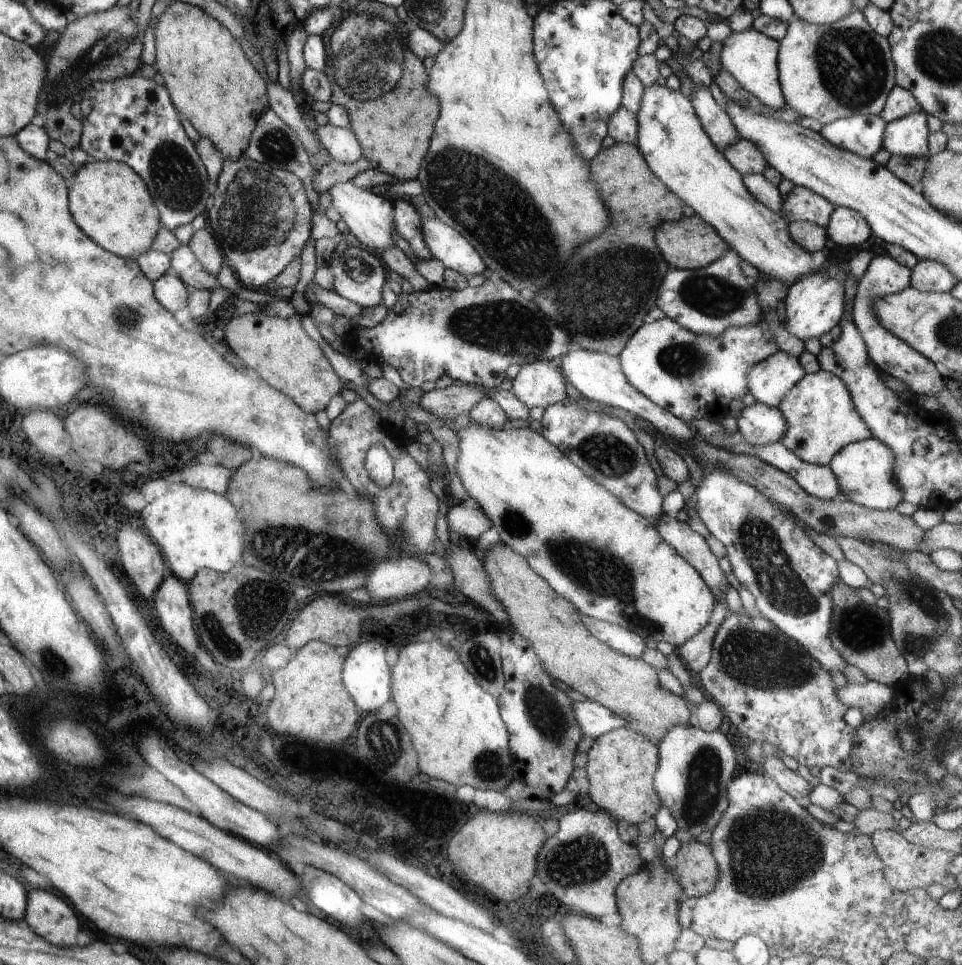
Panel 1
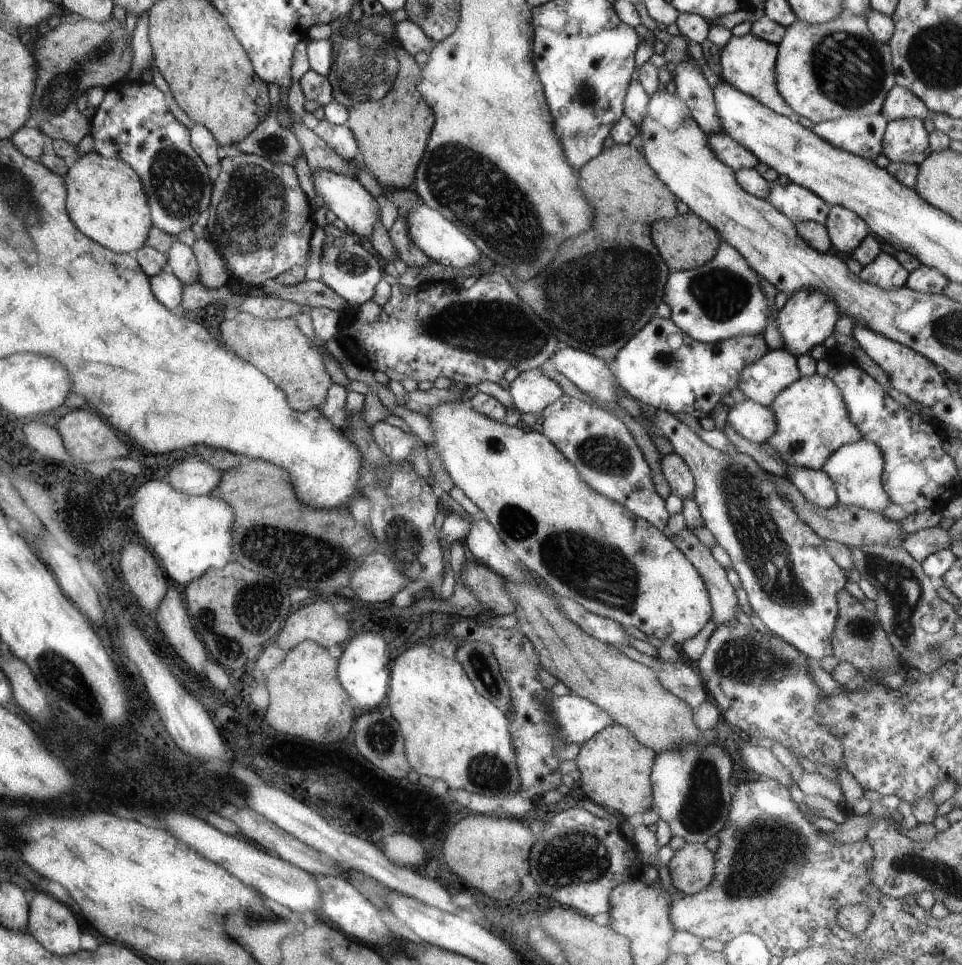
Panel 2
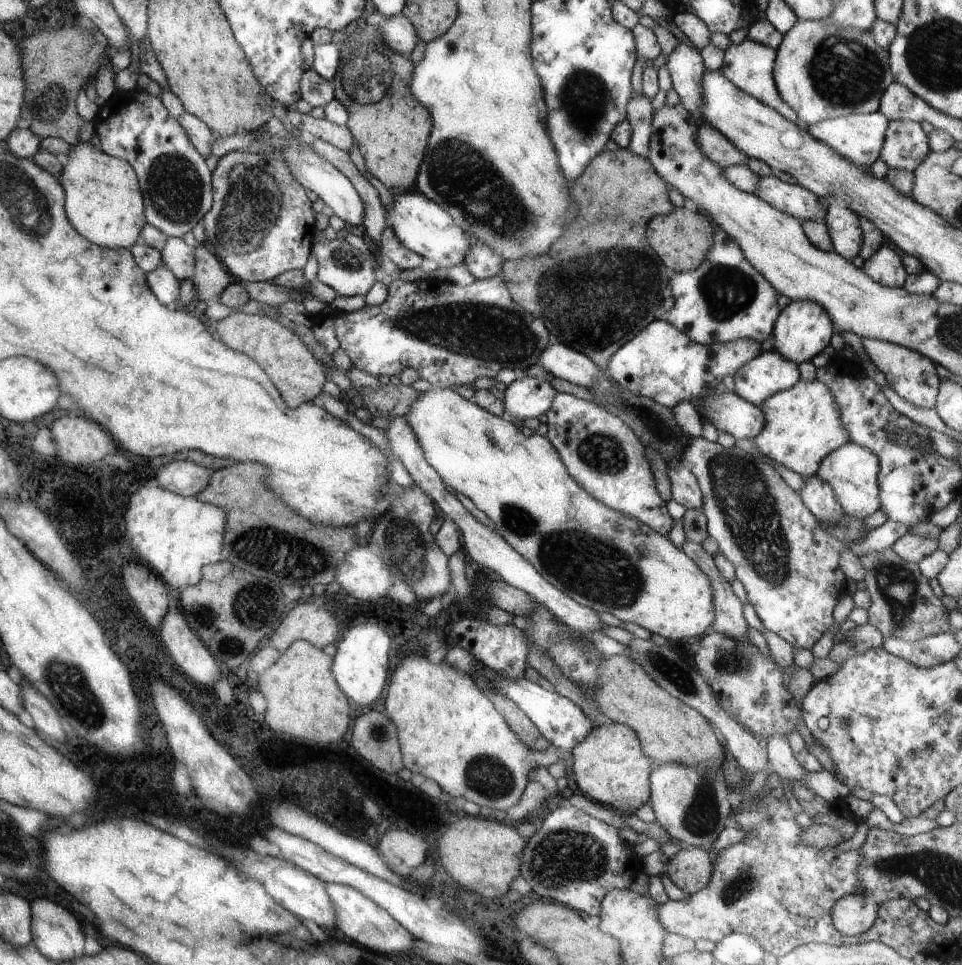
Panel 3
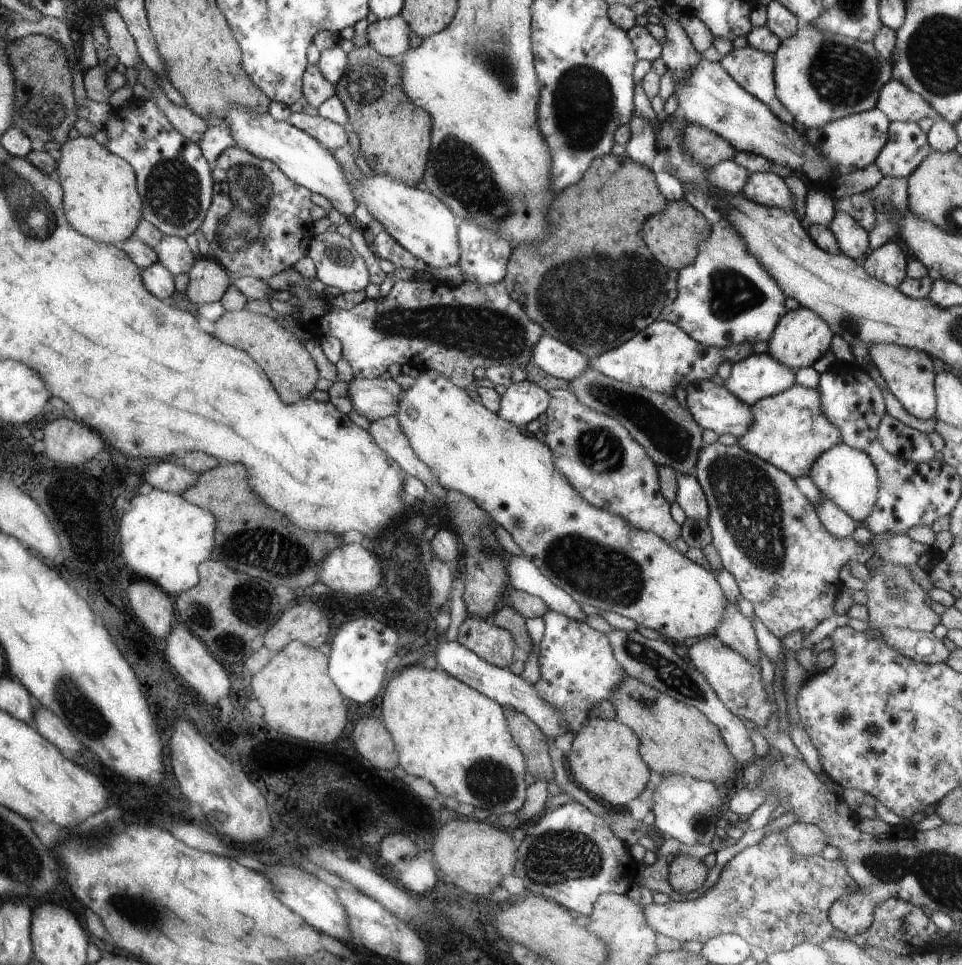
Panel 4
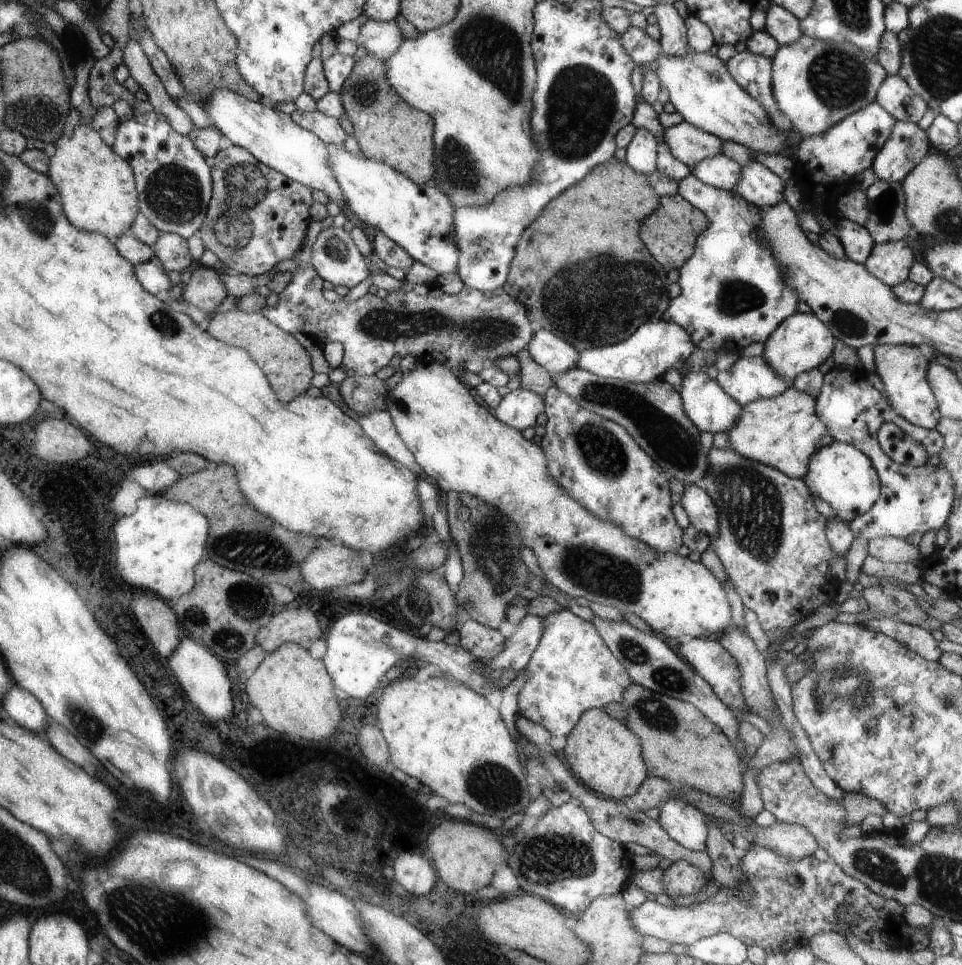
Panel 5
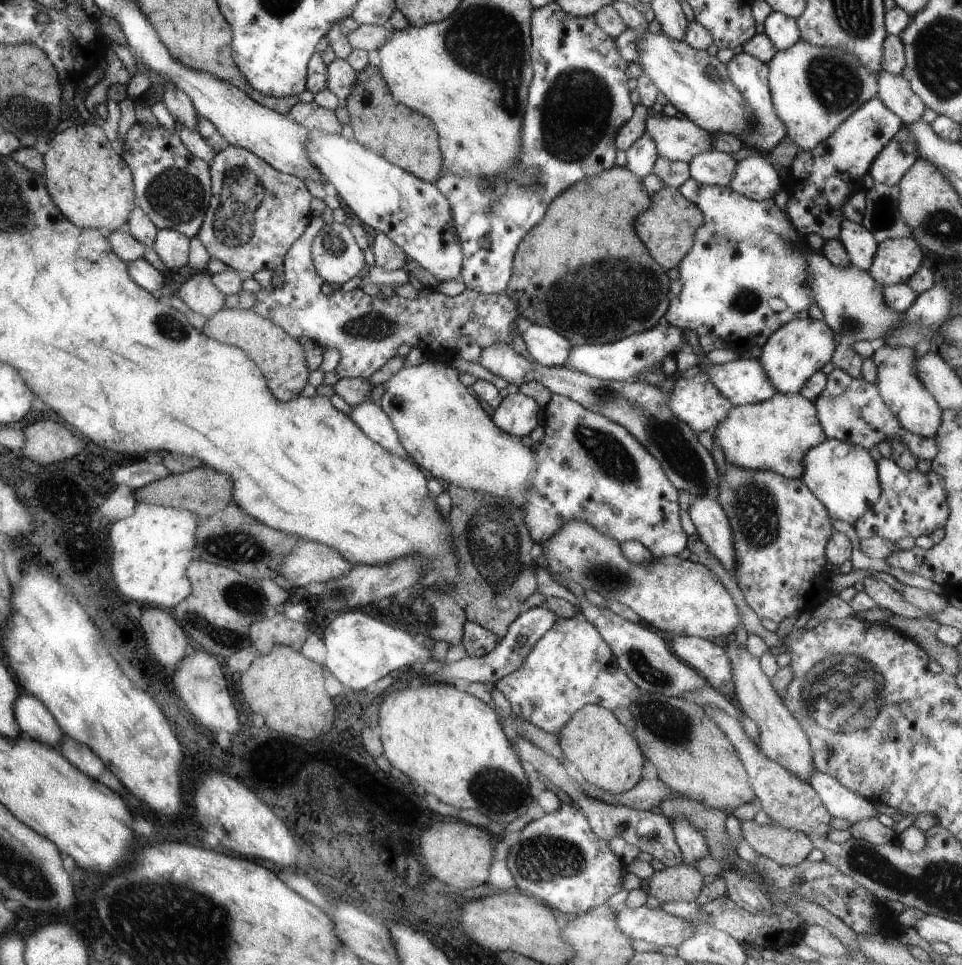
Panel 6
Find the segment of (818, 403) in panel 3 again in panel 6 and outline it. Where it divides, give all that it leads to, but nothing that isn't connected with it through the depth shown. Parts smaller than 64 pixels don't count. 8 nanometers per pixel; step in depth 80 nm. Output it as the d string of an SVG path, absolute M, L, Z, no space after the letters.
M799 393L794 396L776 394L765 402L734 405L712 430L714 440L722 450L727 464L752 472L774 472L786 479L801 479L804 454L808 448L827 440L816 415L815 402Z

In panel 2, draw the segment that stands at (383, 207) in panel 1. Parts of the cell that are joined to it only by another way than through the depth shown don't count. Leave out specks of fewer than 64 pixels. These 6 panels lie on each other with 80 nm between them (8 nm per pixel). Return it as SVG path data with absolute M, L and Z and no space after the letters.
M317 171L312 173L315 190L322 194L324 202L328 208L336 214L347 226L347 232L352 234L356 239L371 239L375 226L381 222L380 206L371 193L360 183L358 178L339 175L330 171Z

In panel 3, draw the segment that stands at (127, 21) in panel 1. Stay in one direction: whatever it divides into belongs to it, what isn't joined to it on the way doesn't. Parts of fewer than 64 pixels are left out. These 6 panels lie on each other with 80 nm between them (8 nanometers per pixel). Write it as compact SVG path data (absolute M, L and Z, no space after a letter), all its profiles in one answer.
M63 26L58 29L48 29L47 31L32 31L22 40L21 53L24 60L25 81L25 108L24 120L30 122L30 130L41 139L52 136L52 138L62 138L68 144L78 143L78 134L82 130L85 120L80 117L76 110L76 98L80 89L84 89L90 80L96 80L100 68L108 60L111 62L115 53L110 46L110 42L100 30L88 30L73 26Z

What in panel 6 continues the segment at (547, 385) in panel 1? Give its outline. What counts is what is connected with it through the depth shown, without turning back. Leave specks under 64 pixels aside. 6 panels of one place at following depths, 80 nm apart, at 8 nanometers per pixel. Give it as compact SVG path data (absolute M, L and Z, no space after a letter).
M518 391L503 398L503 402L495 408L492 420L504 432L522 438L530 435L538 425L537 414L540 409L541 406L534 398Z

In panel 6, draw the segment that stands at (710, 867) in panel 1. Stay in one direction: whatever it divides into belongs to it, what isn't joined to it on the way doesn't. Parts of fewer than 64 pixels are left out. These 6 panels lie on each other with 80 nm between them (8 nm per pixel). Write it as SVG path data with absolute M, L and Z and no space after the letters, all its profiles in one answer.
M682 863L656 871L649 878L647 896L652 894L660 901L688 901L689 903L700 894L704 885L704 877L691 864Z

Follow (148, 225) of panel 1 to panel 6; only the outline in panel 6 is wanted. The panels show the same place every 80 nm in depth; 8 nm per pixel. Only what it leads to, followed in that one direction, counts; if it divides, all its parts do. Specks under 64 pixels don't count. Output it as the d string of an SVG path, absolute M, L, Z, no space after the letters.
M88 122L56 133L48 142L50 150L43 154L45 164L43 176L46 178L48 192L56 200L55 204L64 208L63 215L80 228L96 229L105 234L123 230L132 210L137 207L138 197L134 187L134 173L126 166L127 161L114 152L110 140L100 130L100 122Z

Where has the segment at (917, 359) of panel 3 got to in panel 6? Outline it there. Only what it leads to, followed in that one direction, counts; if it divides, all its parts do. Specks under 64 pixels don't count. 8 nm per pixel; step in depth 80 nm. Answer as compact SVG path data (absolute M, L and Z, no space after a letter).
M876 344L876 350L872 354L872 361L876 364L877 380L876 388L880 394L881 400L888 406L892 416L900 422L902 428L908 432L914 432L920 438L935 438L942 424L942 408L932 398L932 394L921 384L918 374L916 374L916 351L913 348L886 346Z

